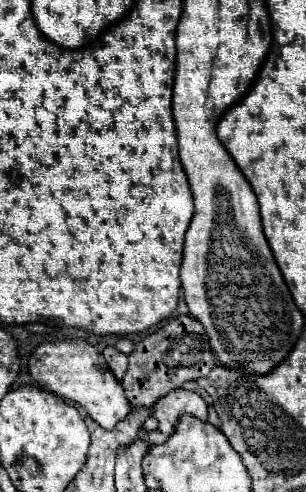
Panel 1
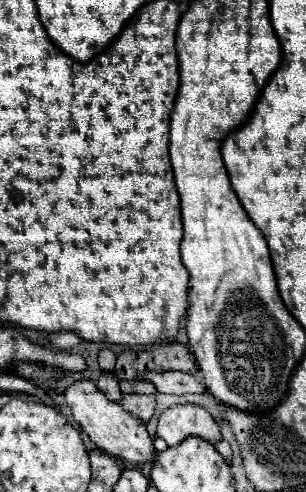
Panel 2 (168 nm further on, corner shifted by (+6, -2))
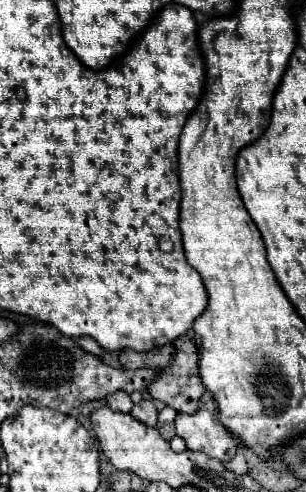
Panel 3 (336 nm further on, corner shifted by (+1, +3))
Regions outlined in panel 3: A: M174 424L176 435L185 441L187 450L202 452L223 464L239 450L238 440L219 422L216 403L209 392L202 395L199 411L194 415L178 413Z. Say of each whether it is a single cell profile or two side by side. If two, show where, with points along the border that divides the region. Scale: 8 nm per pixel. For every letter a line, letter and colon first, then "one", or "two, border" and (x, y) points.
A: one

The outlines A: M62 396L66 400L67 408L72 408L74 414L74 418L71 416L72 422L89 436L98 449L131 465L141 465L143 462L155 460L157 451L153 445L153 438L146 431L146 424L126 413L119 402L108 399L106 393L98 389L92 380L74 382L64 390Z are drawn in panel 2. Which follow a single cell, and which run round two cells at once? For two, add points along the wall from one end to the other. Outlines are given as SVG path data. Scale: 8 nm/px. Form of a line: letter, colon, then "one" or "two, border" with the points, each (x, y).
A: one

